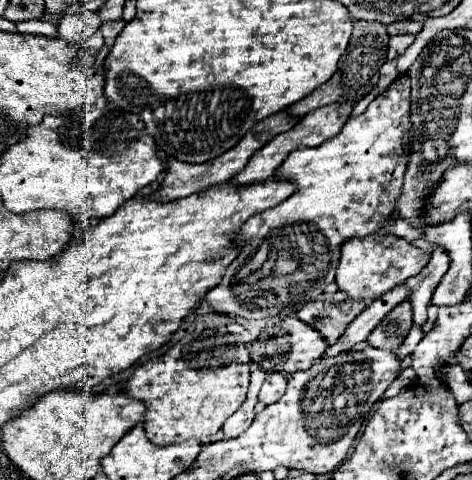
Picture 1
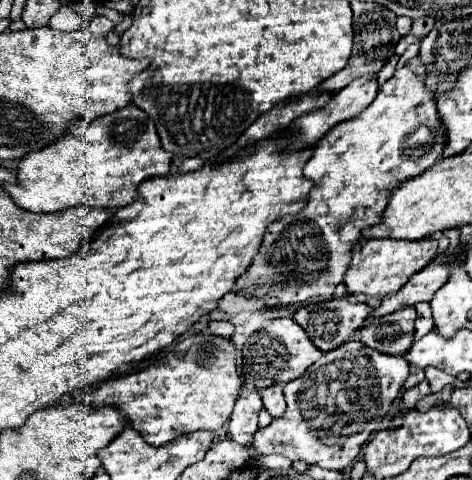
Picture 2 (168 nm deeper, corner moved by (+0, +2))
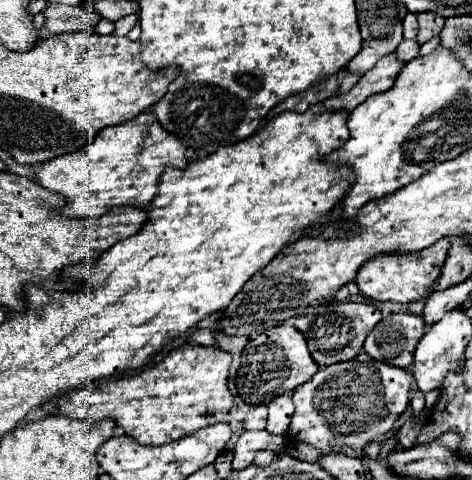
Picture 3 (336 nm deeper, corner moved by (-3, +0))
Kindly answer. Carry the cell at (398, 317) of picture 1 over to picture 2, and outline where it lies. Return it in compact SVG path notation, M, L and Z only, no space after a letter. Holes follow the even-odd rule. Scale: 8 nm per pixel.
M407 306L367 324L359 334L359 340L383 354L405 354L413 344L413 324L415 308Z

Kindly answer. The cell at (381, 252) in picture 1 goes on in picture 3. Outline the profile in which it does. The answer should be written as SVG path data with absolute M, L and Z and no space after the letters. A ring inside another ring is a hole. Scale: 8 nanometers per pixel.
M438 240L424 252L414 252L414 254L386 254L386 256L376 256L368 264L364 264L358 272L356 284L360 288L360 294L378 300L378 302L416 302L424 300L432 294L432 288L436 286L436 278L440 278L444 260L448 256L450 240Z

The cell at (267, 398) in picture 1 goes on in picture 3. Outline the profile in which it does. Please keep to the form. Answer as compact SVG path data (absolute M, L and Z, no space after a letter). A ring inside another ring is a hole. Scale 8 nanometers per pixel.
M282 394L278 398L274 398L268 404L268 426L266 432L268 434L278 434L278 436L288 436L288 428L290 428L290 420L292 420L292 412L294 412L294 404L290 394Z

